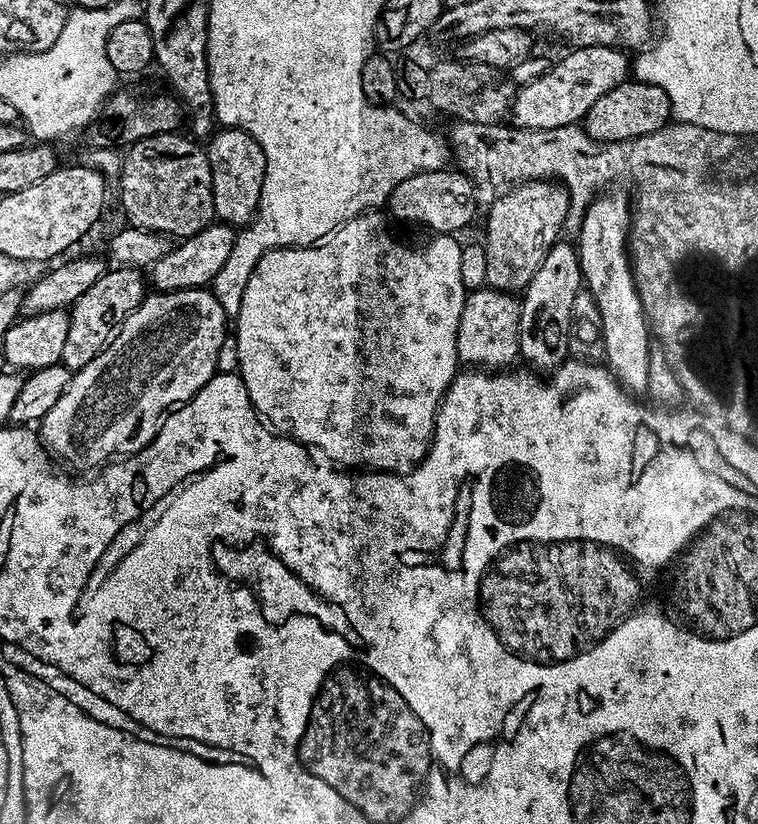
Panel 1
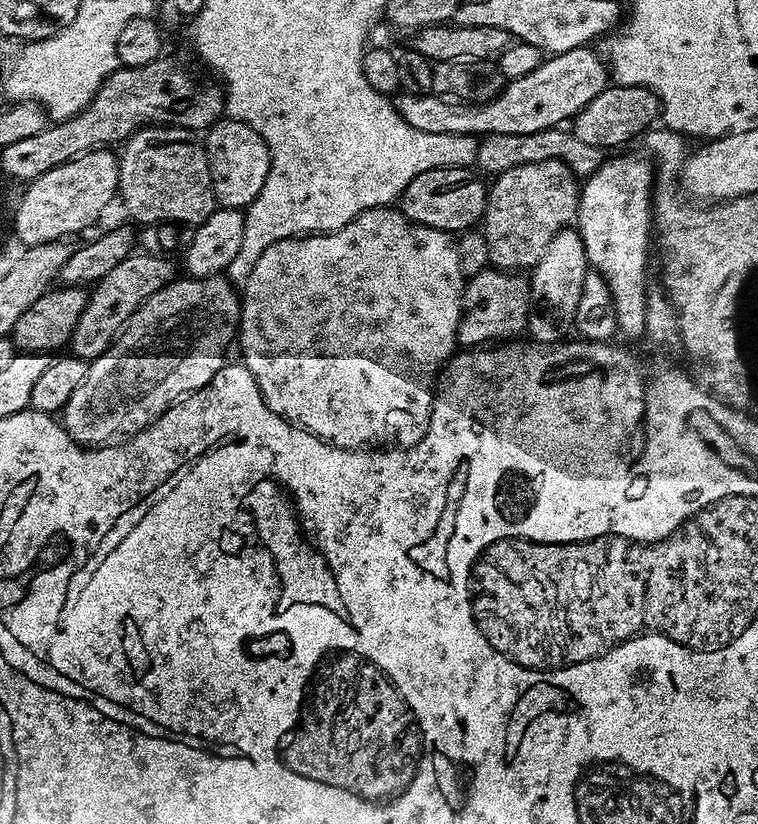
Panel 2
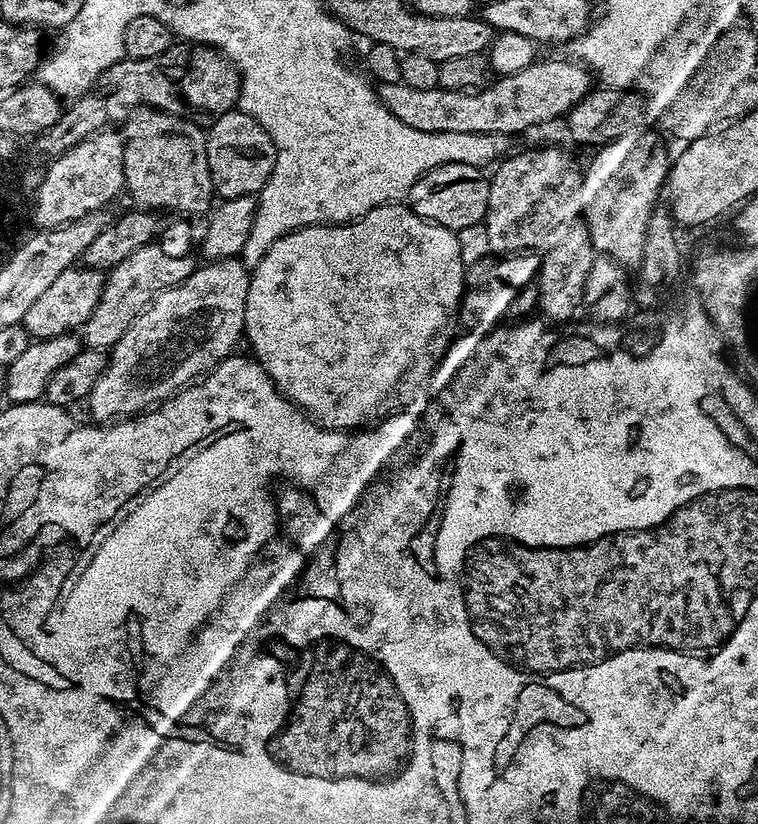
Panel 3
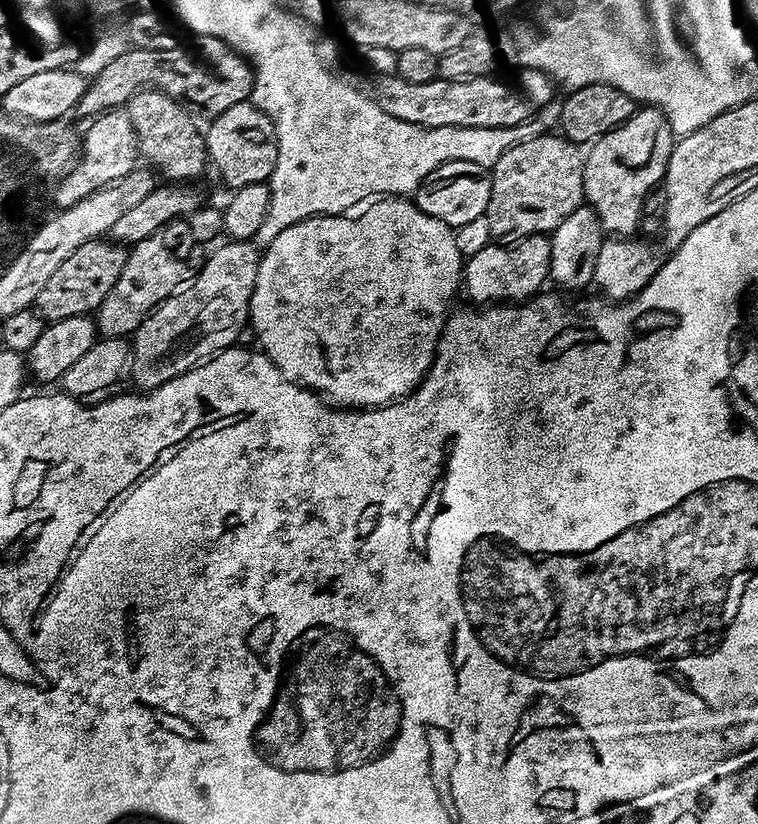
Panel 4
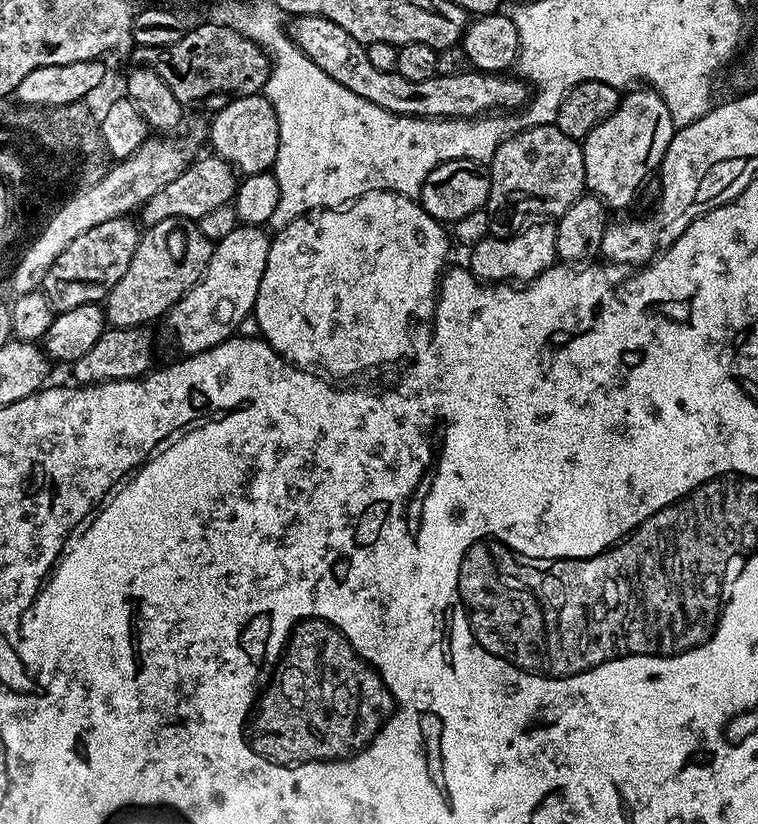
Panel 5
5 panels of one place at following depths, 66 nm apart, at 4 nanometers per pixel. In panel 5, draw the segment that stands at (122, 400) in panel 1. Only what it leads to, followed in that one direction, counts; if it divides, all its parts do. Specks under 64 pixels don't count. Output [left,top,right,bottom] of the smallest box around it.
[166,224,272,356]

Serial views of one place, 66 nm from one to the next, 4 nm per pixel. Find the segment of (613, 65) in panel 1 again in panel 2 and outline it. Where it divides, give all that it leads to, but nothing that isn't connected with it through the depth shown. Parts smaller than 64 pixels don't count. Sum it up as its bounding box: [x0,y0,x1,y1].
[394,46,610,138]

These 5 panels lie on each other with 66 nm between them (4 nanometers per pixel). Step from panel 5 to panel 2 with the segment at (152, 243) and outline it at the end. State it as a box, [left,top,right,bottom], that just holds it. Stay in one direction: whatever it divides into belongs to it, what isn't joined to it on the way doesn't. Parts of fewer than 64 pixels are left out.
[70,254,174,362]

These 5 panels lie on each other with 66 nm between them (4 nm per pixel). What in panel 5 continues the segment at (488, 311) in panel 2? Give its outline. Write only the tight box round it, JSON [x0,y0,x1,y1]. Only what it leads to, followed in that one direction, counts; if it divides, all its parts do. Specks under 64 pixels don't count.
[466,222,557,284]

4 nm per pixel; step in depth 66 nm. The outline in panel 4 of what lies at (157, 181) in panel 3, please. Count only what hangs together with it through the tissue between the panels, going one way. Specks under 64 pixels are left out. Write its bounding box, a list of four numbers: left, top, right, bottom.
[126,88,209,182]

